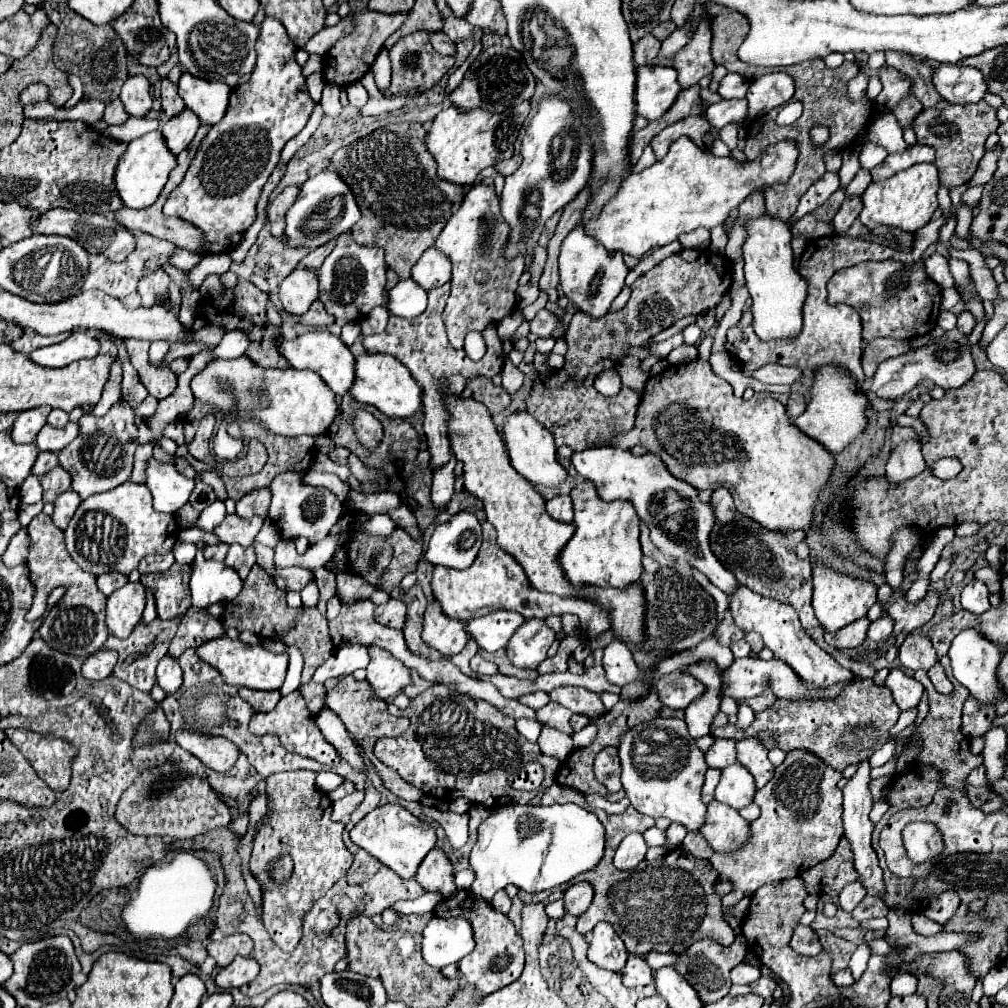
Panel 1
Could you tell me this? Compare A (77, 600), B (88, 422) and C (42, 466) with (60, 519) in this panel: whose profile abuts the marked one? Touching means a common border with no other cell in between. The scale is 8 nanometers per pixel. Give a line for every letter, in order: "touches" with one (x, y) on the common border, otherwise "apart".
A: touches (55, 525)
B: touches (76, 493)
C: apart

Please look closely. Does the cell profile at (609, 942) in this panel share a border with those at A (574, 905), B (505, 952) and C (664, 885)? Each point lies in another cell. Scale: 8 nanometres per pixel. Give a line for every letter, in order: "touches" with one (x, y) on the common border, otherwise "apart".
A: apart
B: apart
C: touches (615, 932)

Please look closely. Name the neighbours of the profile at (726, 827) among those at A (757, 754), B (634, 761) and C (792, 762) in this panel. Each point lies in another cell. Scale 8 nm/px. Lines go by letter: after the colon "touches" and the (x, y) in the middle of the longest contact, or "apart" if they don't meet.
A: apart
B: touches (705, 818)
C: touches (739, 847)

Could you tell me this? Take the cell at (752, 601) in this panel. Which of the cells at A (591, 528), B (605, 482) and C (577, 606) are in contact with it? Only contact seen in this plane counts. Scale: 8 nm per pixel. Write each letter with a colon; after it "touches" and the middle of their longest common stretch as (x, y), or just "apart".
A: apart
B: touches (735, 591)
C: apart

